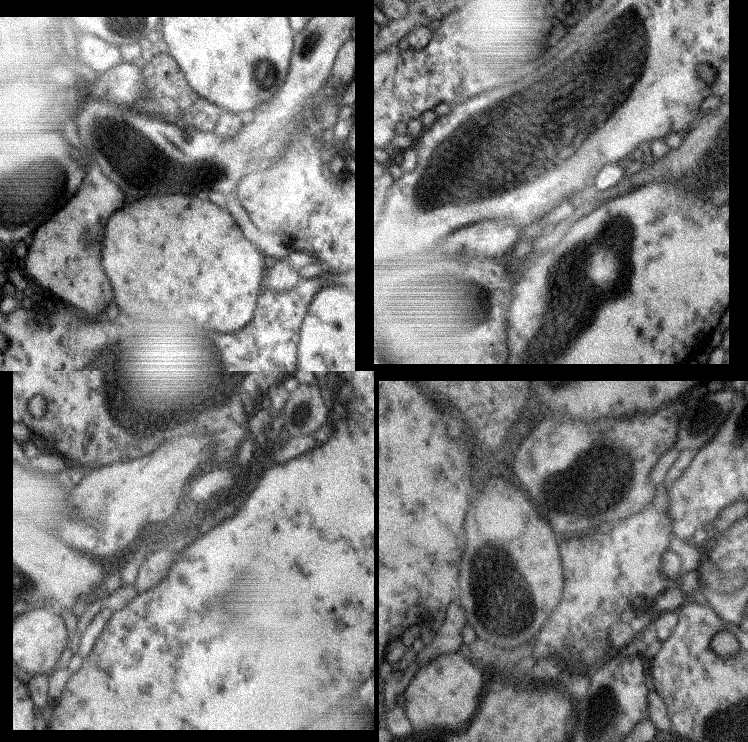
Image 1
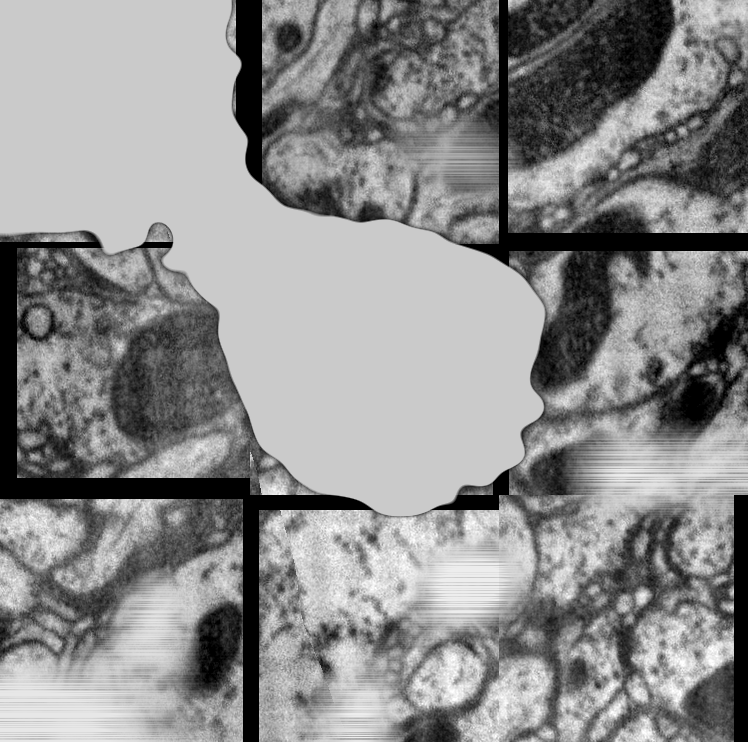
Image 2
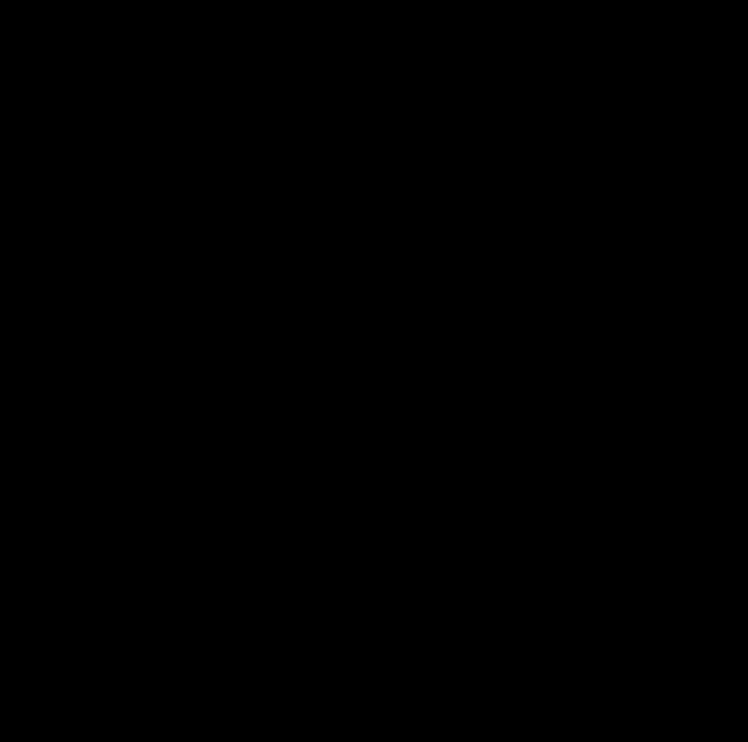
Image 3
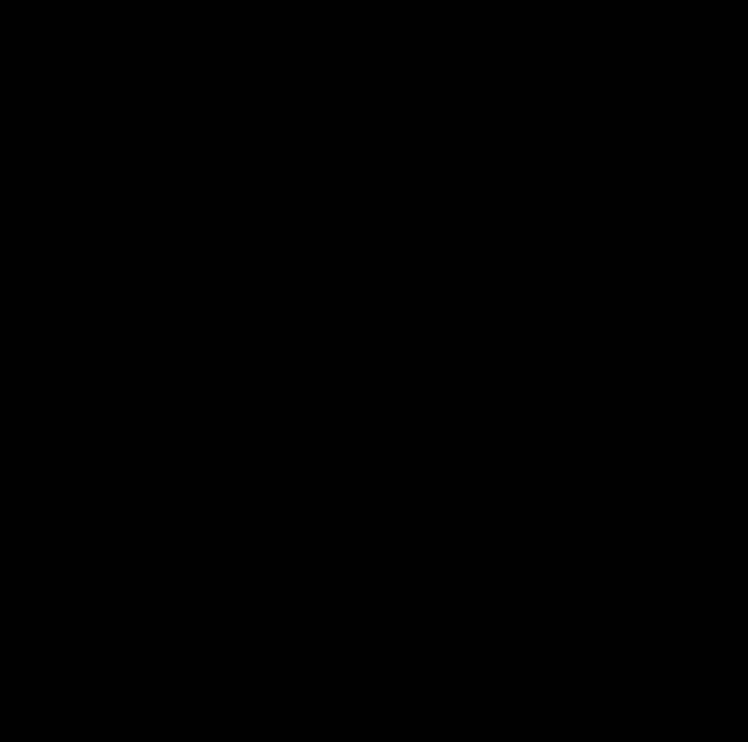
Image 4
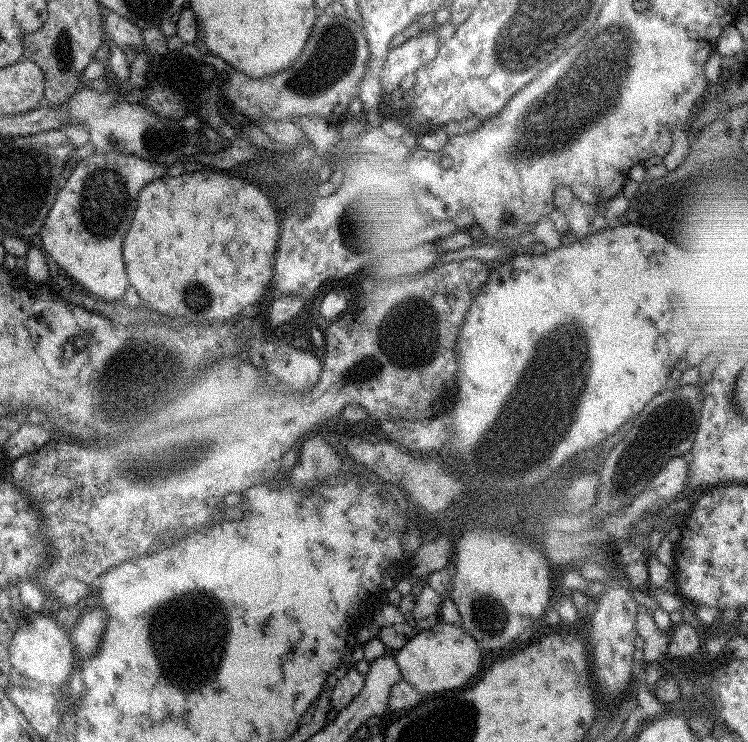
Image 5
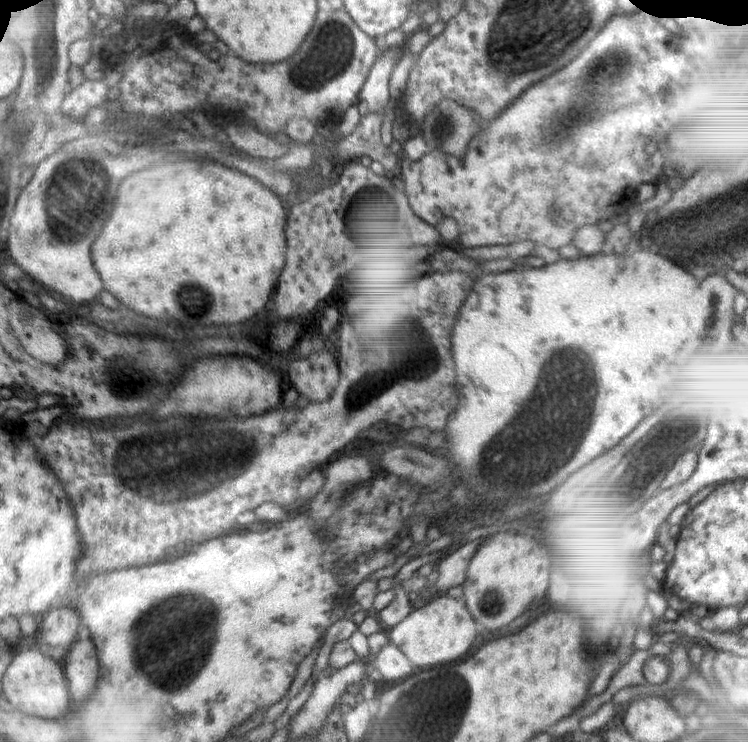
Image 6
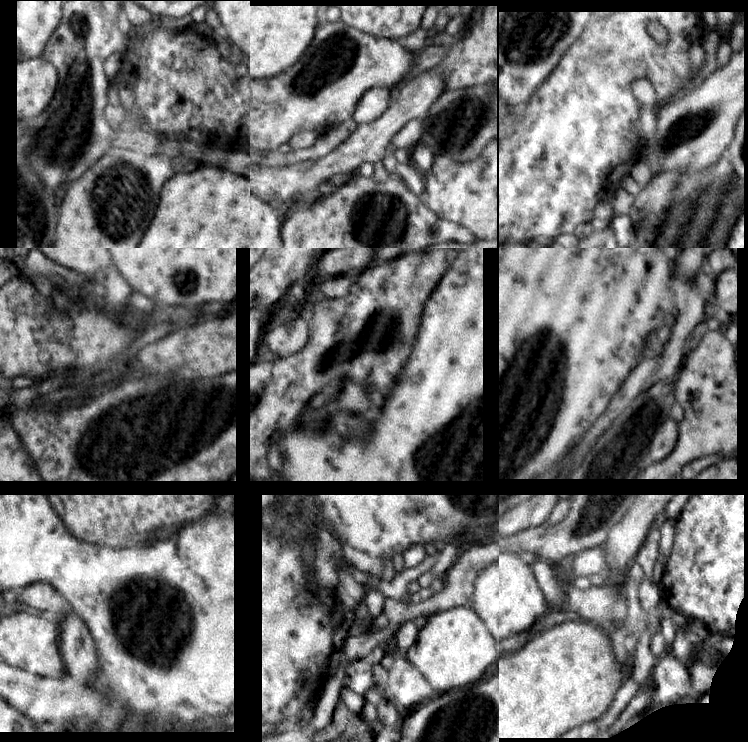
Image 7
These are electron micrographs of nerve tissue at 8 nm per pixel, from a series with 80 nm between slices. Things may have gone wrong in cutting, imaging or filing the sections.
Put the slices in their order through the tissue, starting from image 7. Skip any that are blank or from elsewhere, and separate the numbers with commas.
7, 6, 5, 2, 1

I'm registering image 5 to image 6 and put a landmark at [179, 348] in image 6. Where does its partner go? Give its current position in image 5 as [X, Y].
[178, 341]

